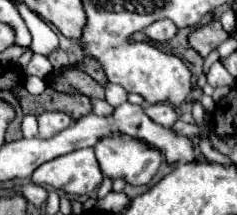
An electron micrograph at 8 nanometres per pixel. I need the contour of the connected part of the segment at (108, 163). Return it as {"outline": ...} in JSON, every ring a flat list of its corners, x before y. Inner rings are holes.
{"outline":[[121,131,101,139,93,149,103,175,123,177,131,185,147,185,161,165,161,149]]}

